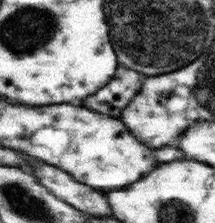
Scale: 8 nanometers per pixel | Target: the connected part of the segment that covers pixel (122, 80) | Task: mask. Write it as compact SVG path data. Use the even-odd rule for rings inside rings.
M120 67L120 71L116 73L116 79L112 79L112 83L108 83L104 91L98 91L96 95L92 95L92 99L88 99L84 107L96 107L96 111L100 113L120 117L122 111L118 109L128 107L128 103L142 89L142 83L144 83L142 73L132 71L128 67Z

